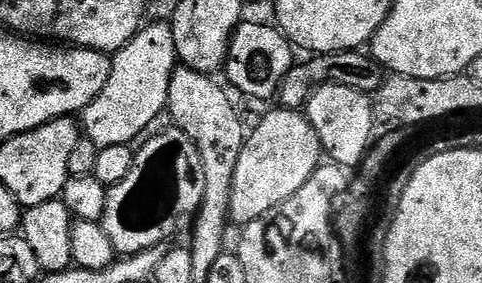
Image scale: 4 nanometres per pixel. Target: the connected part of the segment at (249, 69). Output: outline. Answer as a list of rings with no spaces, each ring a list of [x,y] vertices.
[[[251,18],[239,24],[236,33],[232,35],[228,59],[224,61],[222,69],[223,75],[228,75],[227,83],[233,89],[236,87],[242,95],[253,96],[256,100],[268,100],[271,96],[273,99],[279,93],[286,74],[294,67],[292,41],[280,31],[279,27],[269,24],[259,24]]]

